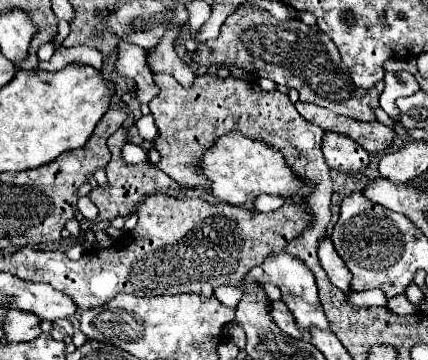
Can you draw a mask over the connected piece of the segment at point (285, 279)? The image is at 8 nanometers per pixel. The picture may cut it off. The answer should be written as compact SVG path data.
M282 250L282 252L278 252L278 254L270 254L270 256L264 260L262 270L266 272L268 282L280 288L284 304L292 310L292 314L294 314L294 318L296 318L296 324L300 324L300 328L302 328L304 332L308 332L312 326L330 330L330 328L328 328L328 320L326 320L324 310L322 310L322 304L320 304L320 300L318 300L318 290L316 290L314 274L312 274L312 270L310 270L306 264L300 262L300 258L290 256L286 250Z

